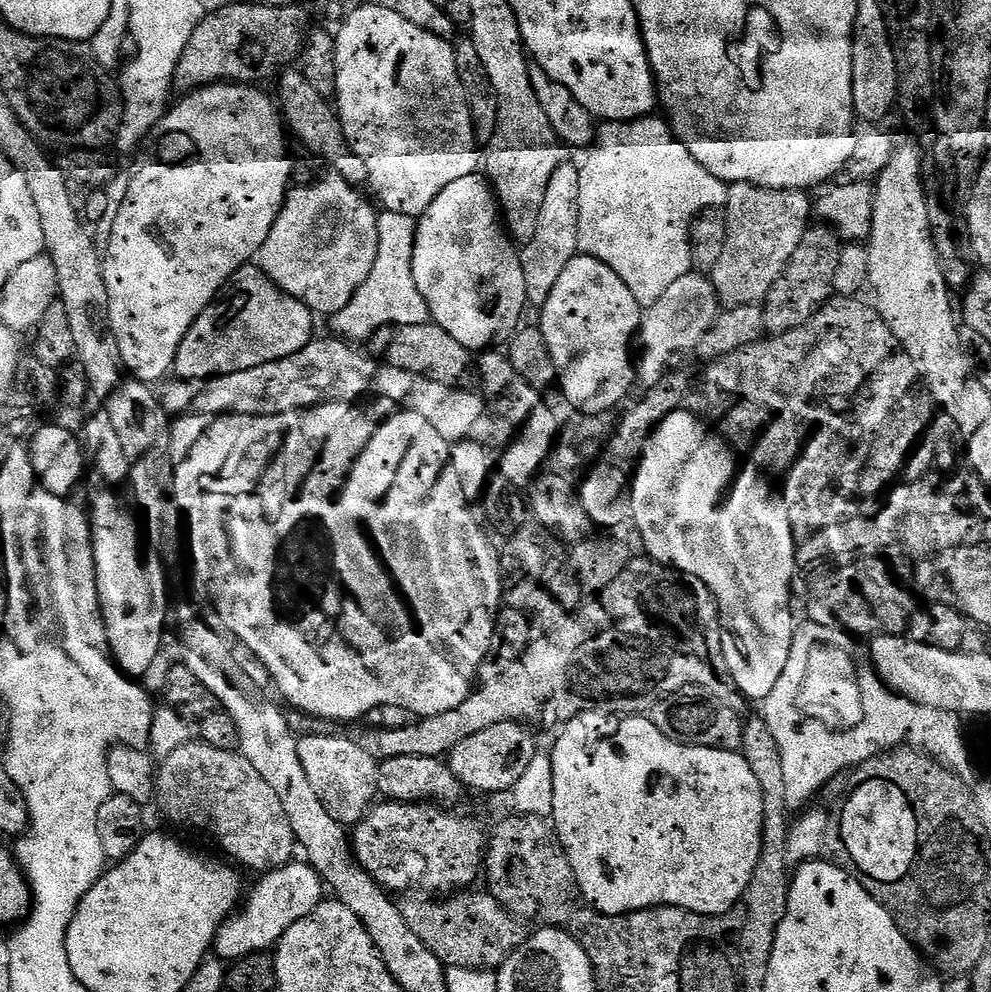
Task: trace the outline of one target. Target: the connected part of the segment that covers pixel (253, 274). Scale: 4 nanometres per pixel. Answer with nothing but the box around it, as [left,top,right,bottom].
[174,267,314,377]

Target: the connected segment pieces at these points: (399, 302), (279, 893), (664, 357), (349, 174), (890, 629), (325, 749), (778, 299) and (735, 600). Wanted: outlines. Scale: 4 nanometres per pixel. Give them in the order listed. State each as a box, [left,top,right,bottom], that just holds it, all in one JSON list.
[[330,211,430,342],[214,862,326,962],[638,270,722,389],[276,68,367,185],[807,559,918,638],[298,734,378,826],[762,226,842,333],[631,412,798,698]]

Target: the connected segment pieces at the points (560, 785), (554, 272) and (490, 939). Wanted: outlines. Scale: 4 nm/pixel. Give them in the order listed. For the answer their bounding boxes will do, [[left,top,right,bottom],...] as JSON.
[[550,715,766,916],[520,162,578,306],[403,890,522,969]]

